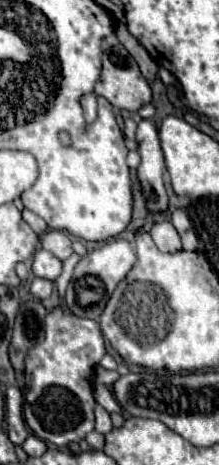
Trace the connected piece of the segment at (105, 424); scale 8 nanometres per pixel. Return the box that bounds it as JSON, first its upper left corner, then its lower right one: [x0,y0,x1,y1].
[96,405,112,435]

